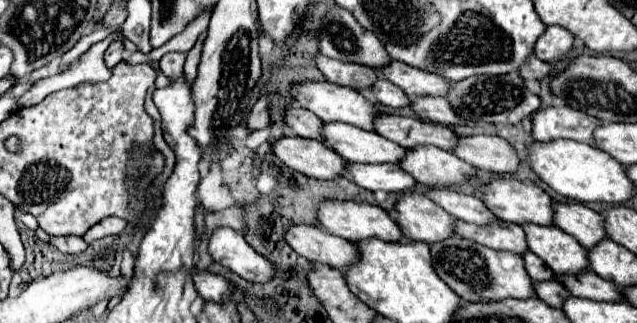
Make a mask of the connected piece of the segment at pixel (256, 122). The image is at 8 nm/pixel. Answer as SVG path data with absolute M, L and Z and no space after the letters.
M263 95L263 97L255 103L255 107L251 109L251 115L249 115L249 119L247 119L247 125L249 125L251 131L269 127L269 123L271 123L271 115L269 115L267 105L269 105L269 95Z

